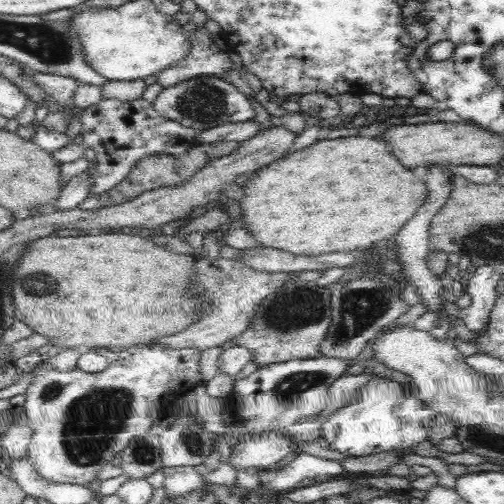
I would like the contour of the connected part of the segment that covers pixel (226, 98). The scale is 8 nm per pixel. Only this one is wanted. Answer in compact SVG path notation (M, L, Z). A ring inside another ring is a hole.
M200 75L163 88L152 102L153 109L166 120L173 120L199 132L224 124L248 122L256 116L250 100L240 90L219 77Z

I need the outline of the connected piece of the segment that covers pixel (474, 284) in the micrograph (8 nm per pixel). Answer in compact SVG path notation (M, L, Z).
M490 265L479 266L470 276L467 284L470 305L459 310L460 317L472 335L481 333L488 324L489 312L496 301L496 285L503 274Z

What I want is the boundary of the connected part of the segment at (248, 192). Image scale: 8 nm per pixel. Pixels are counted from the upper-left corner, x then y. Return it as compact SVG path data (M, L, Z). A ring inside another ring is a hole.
M321 136L319 141L308 145L308 148L289 153L286 157L282 157L268 164L268 166L260 168L255 173L256 176L250 178L246 182L246 186L242 188L244 198L239 201L242 209L242 223L246 224L245 230L261 246L290 252L294 256L322 256L322 254L332 254L332 252L350 252L350 250L364 250L373 247L372 244L374 242L380 242L382 238L396 234L398 228L402 228L414 216L418 206L422 206L426 202L424 200L426 198L426 186L414 176L414 170L402 168L400 162L386 148L386 144L382 140L374 140L374 138L338 138L338 140L328 140Z

